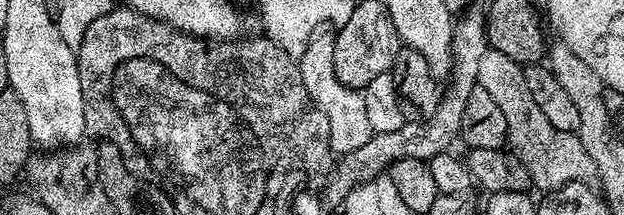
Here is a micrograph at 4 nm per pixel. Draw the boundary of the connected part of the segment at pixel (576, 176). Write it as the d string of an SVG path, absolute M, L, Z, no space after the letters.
M489 50L478 63L478 87L489 90L489 95L497 106L501 106L501 114L505 114L507 123L507 139L510 151L525 166L531 175L531 184L542 190L554 190L574 180L590 181L595 176L595 163L589 158L585 146L581 146L578 135L574 132L562 132L553 126L545 114L533 102L533 94L529 94L529 86L525 86L524 65L513 62L513 58L505 58L505 54Z

